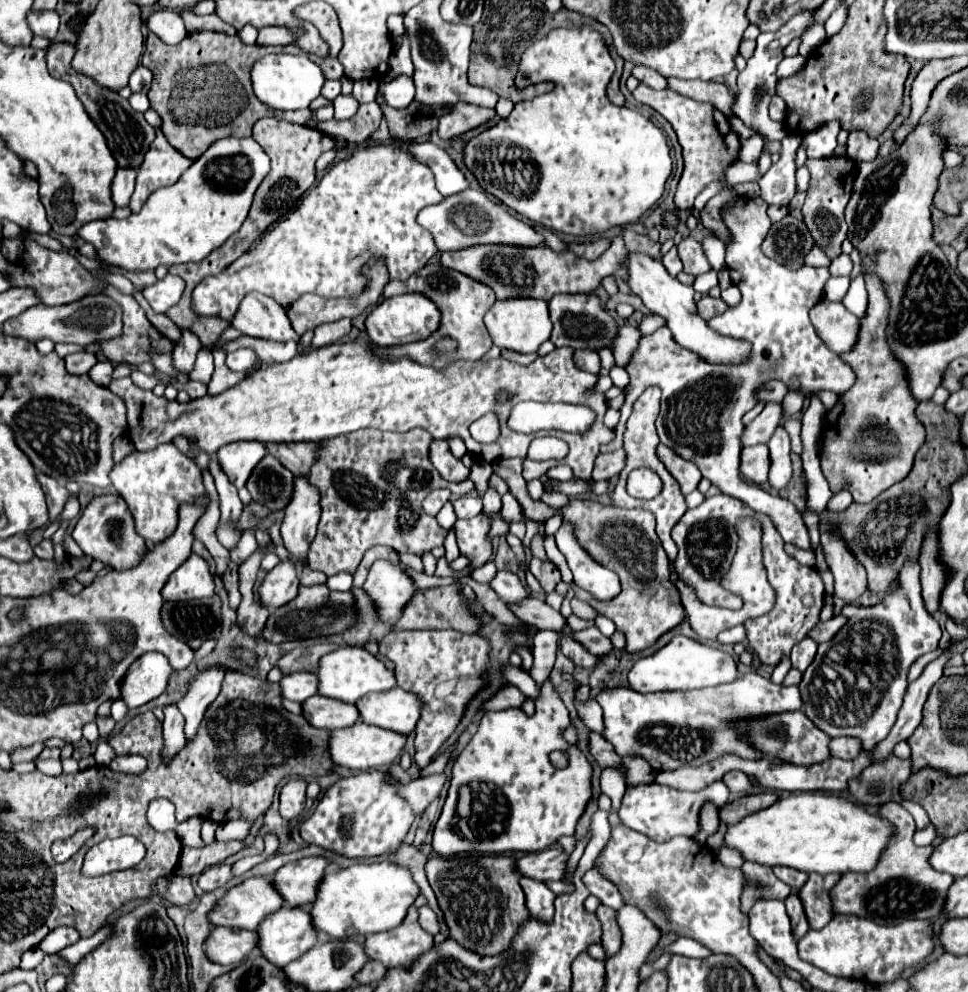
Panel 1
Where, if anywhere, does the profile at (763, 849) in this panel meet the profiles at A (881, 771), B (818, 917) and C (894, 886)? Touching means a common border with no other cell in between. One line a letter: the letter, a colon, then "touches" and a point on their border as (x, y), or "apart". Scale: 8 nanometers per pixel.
A: touches (856, 801)
B: touches (824, 874)
C: touches (883, 852)

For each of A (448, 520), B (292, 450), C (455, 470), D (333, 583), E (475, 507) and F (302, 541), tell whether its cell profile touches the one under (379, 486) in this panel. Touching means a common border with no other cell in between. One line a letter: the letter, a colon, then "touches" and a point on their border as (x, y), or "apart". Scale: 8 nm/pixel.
A: touches (439, 524)
B: touches (315, 458)
C: touches (438, 470)
D: touches (341, 572)
E: touches (460, 496)
F: touches (319, 515)

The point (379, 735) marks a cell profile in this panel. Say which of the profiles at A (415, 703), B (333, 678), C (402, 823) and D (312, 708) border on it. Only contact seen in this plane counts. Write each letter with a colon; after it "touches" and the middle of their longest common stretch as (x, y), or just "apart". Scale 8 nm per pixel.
A: touches (382, 727)
B: apart
C: touches (370, 769)
D: touches (345, 726)

